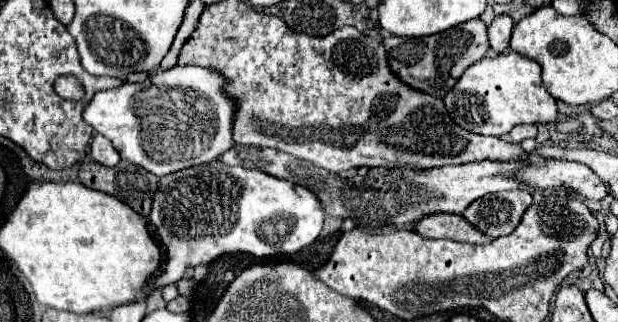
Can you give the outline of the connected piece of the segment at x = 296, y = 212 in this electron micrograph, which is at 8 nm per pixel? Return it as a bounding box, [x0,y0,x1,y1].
[149,161,325,291]

